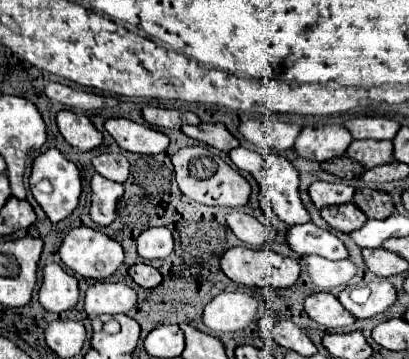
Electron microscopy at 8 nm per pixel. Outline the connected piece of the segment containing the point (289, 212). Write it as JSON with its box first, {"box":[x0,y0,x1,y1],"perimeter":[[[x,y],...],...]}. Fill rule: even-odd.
{"box":[229,148,309,226],"perimeter":[[[233,148],[229,152],[229,158],[231,162],[239,168],[239,170],[245,170],[249,172],[257,182],[259,182],[259,188],[261,188],[261,194],[267,196],[269,200],[269,208],[271,212],[285,224],[293,226],[293,224],[305,224],[309,222],[309,212],[305,210],[305,206],[301,204],[301,198],[299,198],[299,174],[297,170],[293,168],[293,164],[283,158],[283,156],[277,156],[277,154],[259,154],[259,152],[253,152],[253,150],[247,150],[247,148]]]}

